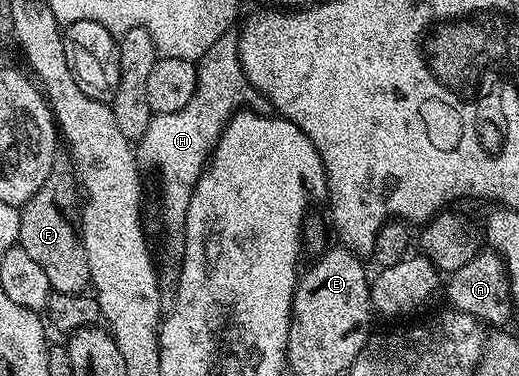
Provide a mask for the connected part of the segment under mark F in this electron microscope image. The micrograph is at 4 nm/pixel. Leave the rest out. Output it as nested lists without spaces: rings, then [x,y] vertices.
[[[65,157],[54,158],[47,181],[43,181],[35,197],[28,199],[21,207],[19,246],[27,249],[27,254],[43,269],[43,273],[47,273],[47,281],[53,291],[79,295],[90,286],[90,282],[87,253],[81,244],[79,227],[74,219],[77,195],[79,203],[79,184],[72,162]]]

